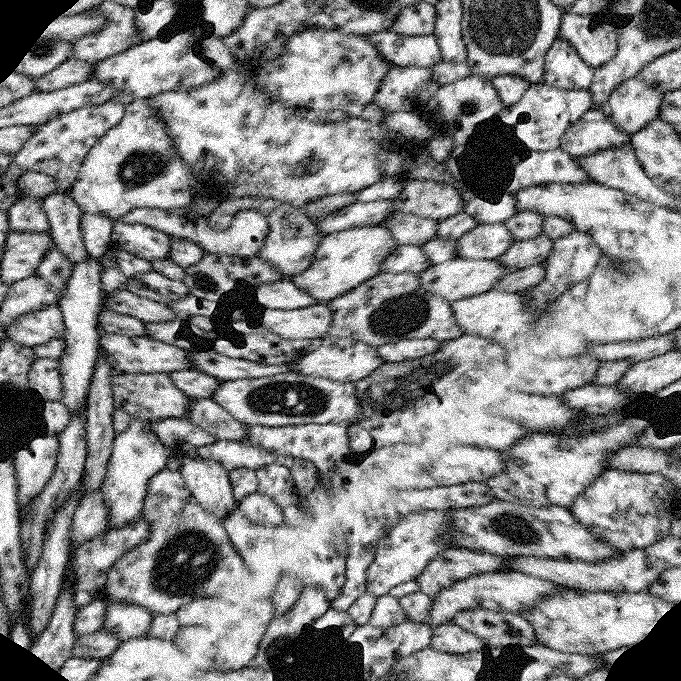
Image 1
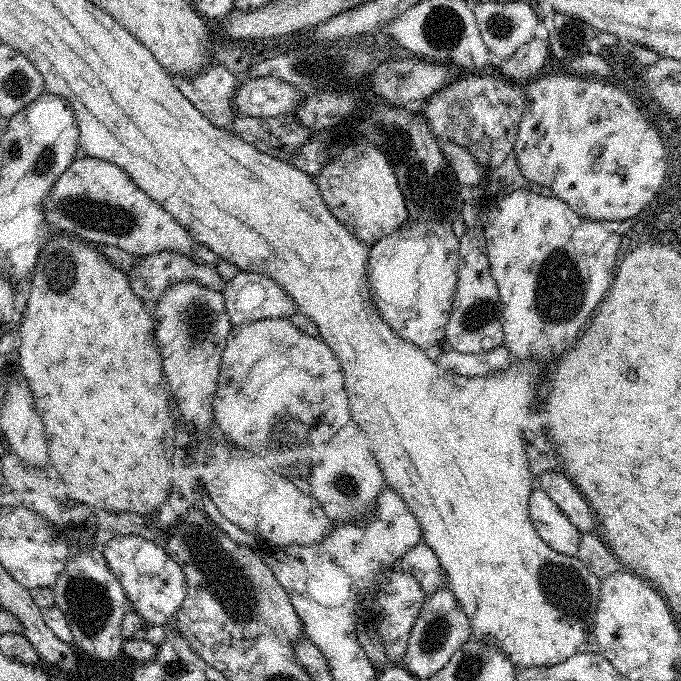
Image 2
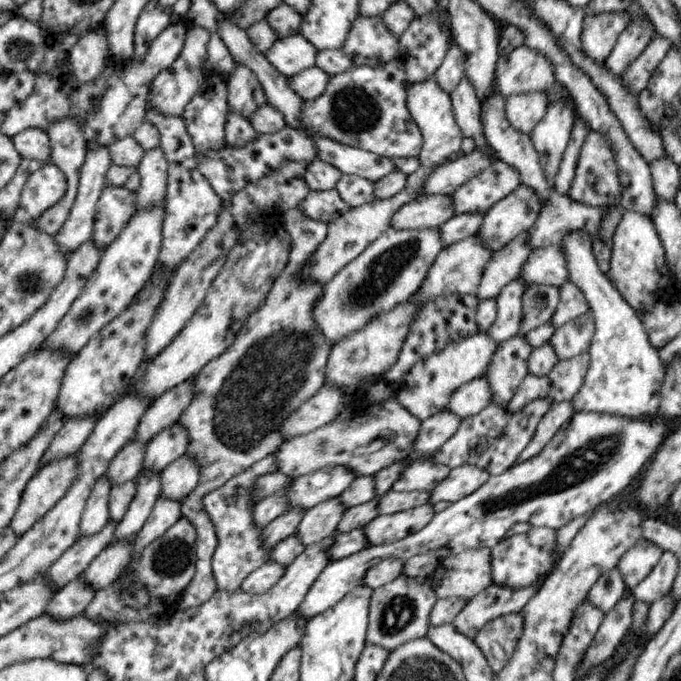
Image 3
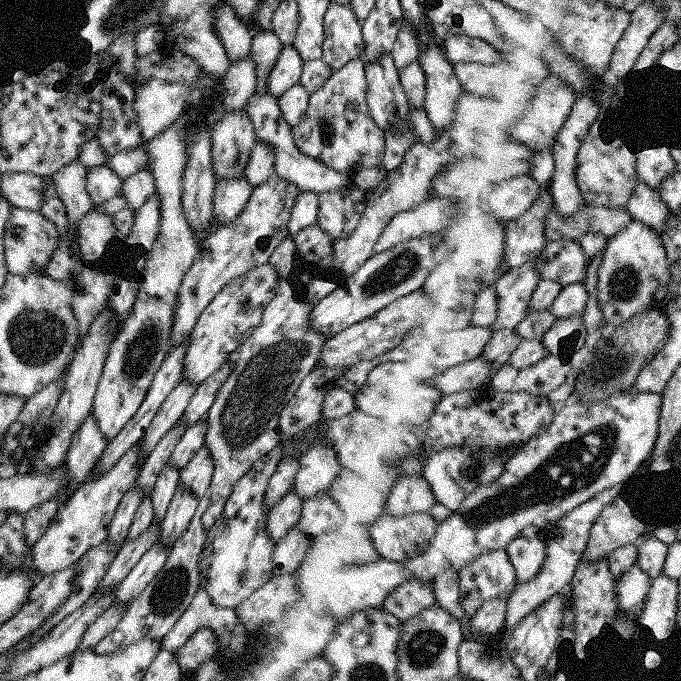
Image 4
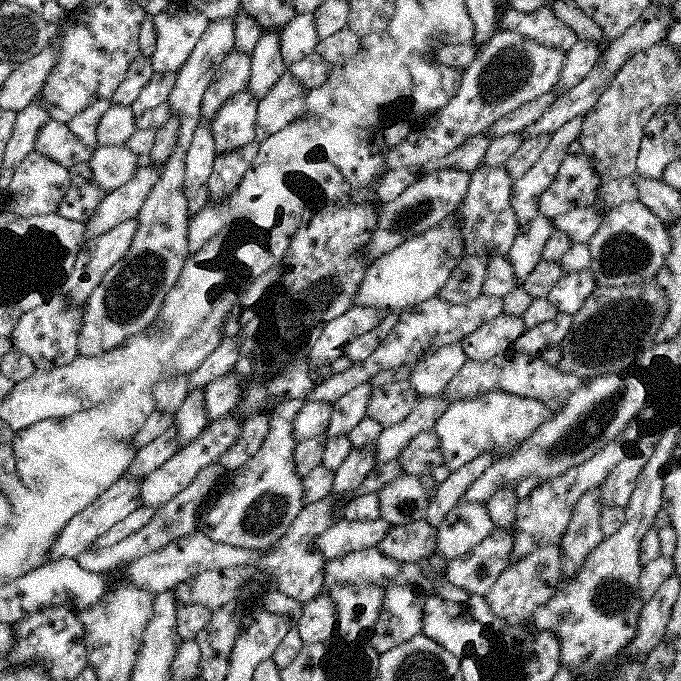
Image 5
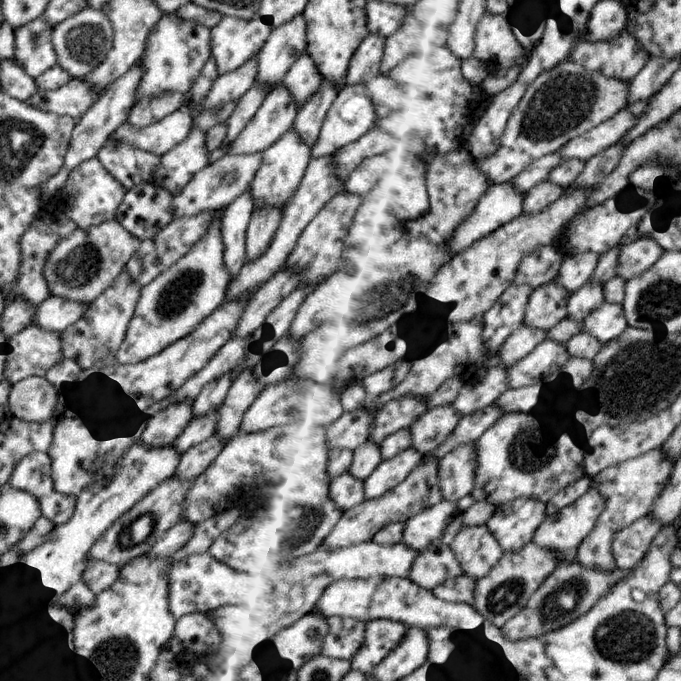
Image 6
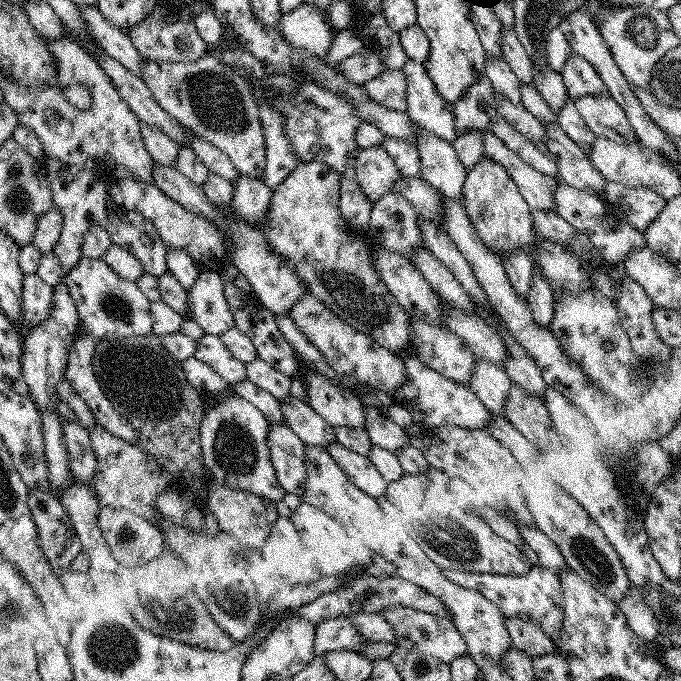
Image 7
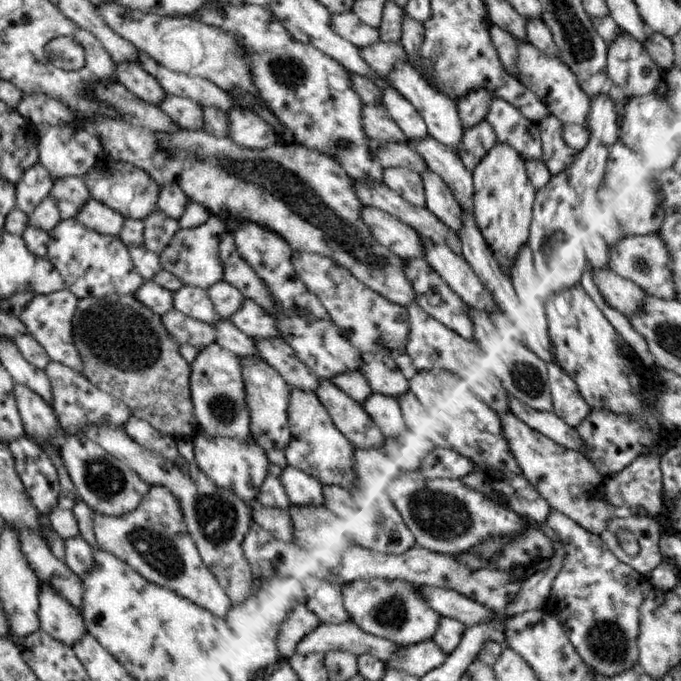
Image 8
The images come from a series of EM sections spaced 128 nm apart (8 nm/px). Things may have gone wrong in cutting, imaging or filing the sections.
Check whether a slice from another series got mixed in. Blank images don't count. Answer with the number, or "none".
2

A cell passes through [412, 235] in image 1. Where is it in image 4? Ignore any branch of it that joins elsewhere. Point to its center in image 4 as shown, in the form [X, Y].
[411, 495]

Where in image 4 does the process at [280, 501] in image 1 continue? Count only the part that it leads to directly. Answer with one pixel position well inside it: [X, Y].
[315, 244]

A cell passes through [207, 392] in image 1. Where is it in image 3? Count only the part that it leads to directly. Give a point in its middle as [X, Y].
[461, 227]

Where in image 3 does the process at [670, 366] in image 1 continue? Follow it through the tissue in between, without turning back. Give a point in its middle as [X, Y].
[96, 515]

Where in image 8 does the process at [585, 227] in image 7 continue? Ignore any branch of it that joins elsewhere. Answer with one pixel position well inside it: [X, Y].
[558, 159]

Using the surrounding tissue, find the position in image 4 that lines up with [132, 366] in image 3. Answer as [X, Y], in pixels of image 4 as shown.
[139, 403]

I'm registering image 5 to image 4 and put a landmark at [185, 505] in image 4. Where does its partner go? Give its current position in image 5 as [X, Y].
[188, 445]

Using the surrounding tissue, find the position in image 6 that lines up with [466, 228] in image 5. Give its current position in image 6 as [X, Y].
[502, 261]

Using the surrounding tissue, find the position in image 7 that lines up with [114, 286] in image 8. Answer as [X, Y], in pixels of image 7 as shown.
[133, 333]

